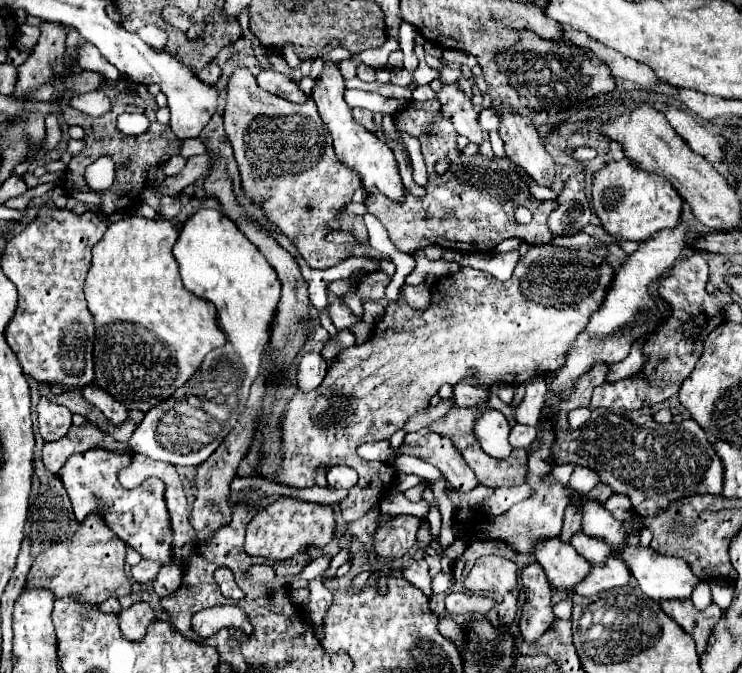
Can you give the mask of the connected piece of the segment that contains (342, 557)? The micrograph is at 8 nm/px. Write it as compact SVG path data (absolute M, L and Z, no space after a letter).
M343 549L336 556L334 556L330 562L330 568L322 574L322 576L332 576L336 573L338 568L343 565L350 557L350 551Z

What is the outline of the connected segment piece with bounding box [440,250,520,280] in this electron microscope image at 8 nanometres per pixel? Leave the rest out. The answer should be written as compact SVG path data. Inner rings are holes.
M444 250L440 260L458 262L460 266L472 266L472 268L476 268L476 270L482 270L482 272L492 274L492 276L498 278L498 280L508 280L508 278L512 276L514 268L516 268L518 258L520 258L518 250L504 252L504 254L494 254L494 256L490 256L490 258L484 258L482 254L460 254L460 252Z

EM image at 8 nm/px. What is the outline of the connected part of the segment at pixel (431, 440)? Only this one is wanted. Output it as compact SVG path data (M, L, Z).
M428 428L408 432L398 448L398 454L410 454L434 464L446 476L448 484L460 492L470 492L478 486L476 474L468 468L452 442L440 434L430 432Z

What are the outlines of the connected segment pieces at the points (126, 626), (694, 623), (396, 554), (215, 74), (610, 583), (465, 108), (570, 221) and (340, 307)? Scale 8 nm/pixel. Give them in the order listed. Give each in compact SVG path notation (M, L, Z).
M138 602L120 612L120 630L128 640L140 640L146 634L146 626L154 620L152 608L146 602Z
M680 600L680 602L660 602L662 610L674 618L696 642L698 654L704 654L704 648L708 642L708 636L716 622L722 616L722 610L716 604L710 604L704 612L698 612L690 600Z
M392 516L374 532L374 554L382 558L402 558L416 544L416 530L416 516Z
M210 62L208 66L204 66L204 68L200 70L198 78L200 78L202 82L206 82L206 84L216 84L218 78L220 78L220 66L218 66L216 62Z
M610 556L608 562L602 562L600 566L590 568L590 574L586 576L584 582L580 582L576 586L576 592L584 594L584 596L594 596L594 594L610 590L610 588L628 586L630 578L632 578L632 574L630 574L628 566L620 558Z
M458 82L442 84L438 90L438 100L442 104L440 116L454 124L456 132L460 136L466 136L470 142L480 144L480 154L494 156L488 140L488 132L484 132L478 124L478 112L474 110L470 98L464 94L464 90L458 86Z
M578 172L570 176L568 182L564 182L564 190L558 196L558 208L548 220L548 228L554 234L578 234L592 220L592 208L588 204L584 186L584 172Z
M338 298L336 302L330 304L328 314L330 314L330 318L332 318L332 322L334 322L336 328L350 328L350 326L362 322L356 314L350 312L350 308L346 306L346 302L342 298Z

